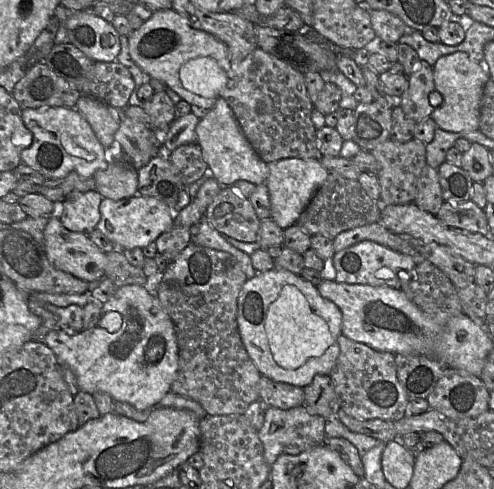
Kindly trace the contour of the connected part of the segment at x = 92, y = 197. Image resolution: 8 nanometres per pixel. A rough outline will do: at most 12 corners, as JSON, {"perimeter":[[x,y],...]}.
{"perimeter":[[73,193],[59,205],[65,228],[89,234],[100,221],[103,197]]}

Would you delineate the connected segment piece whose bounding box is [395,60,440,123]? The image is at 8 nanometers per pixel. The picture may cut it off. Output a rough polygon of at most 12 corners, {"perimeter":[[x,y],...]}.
{"perimeter":[[421,60],[395,104],[418,123],[440,105],[432,66]]}

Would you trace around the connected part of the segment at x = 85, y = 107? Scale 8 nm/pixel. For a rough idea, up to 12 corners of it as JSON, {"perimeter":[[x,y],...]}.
{"perimeter":[[82,95],[76,109],[105,148],[115,141],[122,111]]}

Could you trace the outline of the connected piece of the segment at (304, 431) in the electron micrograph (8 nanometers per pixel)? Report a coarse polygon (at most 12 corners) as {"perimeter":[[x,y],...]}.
{"perimeter":[[304,405],[266,407],[257,431],[271,466],[323,444],[326,420]]}

